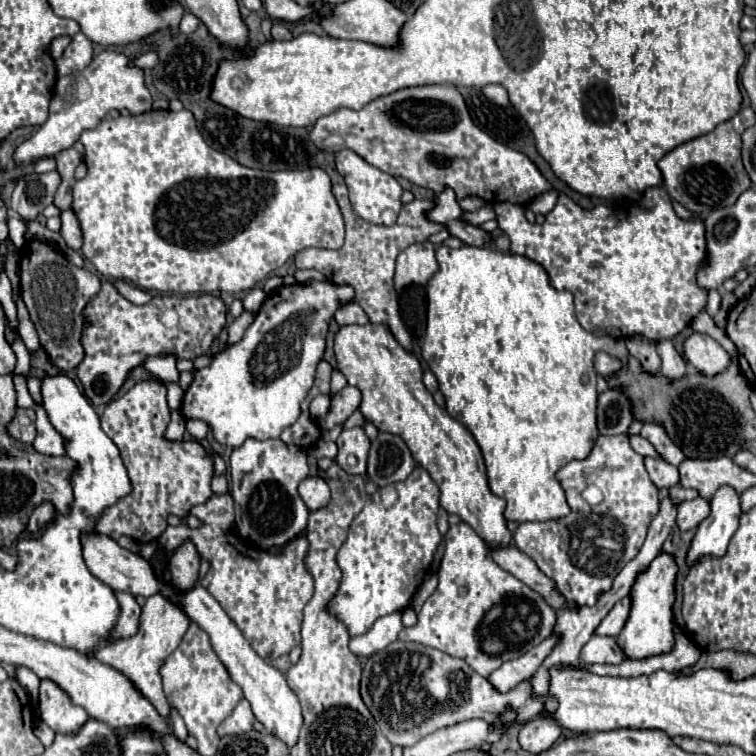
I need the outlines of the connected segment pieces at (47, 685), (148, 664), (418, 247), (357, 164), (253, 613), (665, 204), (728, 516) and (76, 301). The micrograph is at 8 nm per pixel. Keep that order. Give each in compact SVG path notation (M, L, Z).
M52 680L40 682L40 716L54 730L62 734L74 734L88 720L88 714L70 704L70 696L58 688Z
M156 592L154 596L146 598L146 602L142 606L138 632L130 638L120 638L120 640L114 640L114 644L106 644L106 646L98 648L98 652L94 652L94 658L98 658L100 662L104 662L108 666L114 666L122 674L126 674L134 682L134 686L154 704L154 708L160 712L160 716L168 718L170 706L162 692L158 668L162 666L164 658L178 648L188 624L190 624L190 620L186 620L186 612L182 612L182 608L178 608L178 604L170 604L170 600L166 600L166 596Z
M418 242L408 246L396 260L396 290L400 292L410 284L426 284L434 272L438 272L438 260L434 256L432 242Z
M340 150L336 154L336 168L344 176L344 182L350 190L350 202L354 206L354 212L364 218L366 222L372 224L382 224L390 226L396 222L396 216L400 212L400 196L402 196L402 186L396 182L394 176L366 164L358 154L352 150Z
M212 494L208 502L194 506L190 514L202 520L200 528L187 528L186 533L174 533L174 528L166 528L158 538L159 544L170 552L184 540L192 540L200 552L200 558L210 560L210 572L202 578L202 586L212 592L230 618L240 620L240 630L250 646L262 658L280 658L282 654L288 654L300 644L302 610L314 594L312 576L304 566L308 540L298 536L290 540L280 554L260 552L250 558L244 550L240 550L236 536L230 536L230 528L234 524L234 504L230 494Z
M648 188L638 204L628 210L618 208L618 218L616 208L596 206L594 210L582 210L564 194L560 194L556 208L546 216L544 224L532 226L520 204L494 204L494 212L498 226L510 238L510 252L538 262L556 290L570 290L574 294L576 318L580 326L592 334L608 334L614 338L638 334L658 342L676 336L706 306L708 294L696 286L696 270L706 256L704 222L698 214L690 222L680 220L664 188Z
M730 486L718 488L712 498L712 512L710 516L698 526L698 532L692 540L688 562L694 564L700 556L712 554L722 556L732 534L738 530L742 508L740 508L740 494L734 492Z
M30 240L20 250L20 292L28 306L30 318L38 330L40 344L60 370L76 368L84 350L80 344L82 332L82 308L100 290L100 278L86 268L78 268L66 260L66 256L50 242Z

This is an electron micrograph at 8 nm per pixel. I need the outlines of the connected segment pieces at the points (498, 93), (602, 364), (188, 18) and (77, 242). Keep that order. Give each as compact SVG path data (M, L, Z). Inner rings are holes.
M488 84L488 86L484 86L484 88L482 88L482 94L484 94L488 100L492 100L494 104L498 104L498 106L506 106L506 104L508 104L508 94L506 94L506 90L504 90L502 86L498 86L498 84Z
M598 352L596 354L596 360L594 360L594 366L596 366L596 372L598 374L606 376L606 374L614 374L616 370L620 370L622 368L622 362L618 358L612 358L612 356L604 354L604 352Z
M186 12L184 18L182 18L182 22L180 22L180 32L182 32L182 34L190 34L190 32L194 32L198 26L200 26L200 20L198 20L192 12Z
M72 210L62 212L60 218L62 218L62 230L60 230L60 236L64 238L66 246L72 248L72 250L80 250L80 248L82 248L82 230L80 230L78 218L74 216Z

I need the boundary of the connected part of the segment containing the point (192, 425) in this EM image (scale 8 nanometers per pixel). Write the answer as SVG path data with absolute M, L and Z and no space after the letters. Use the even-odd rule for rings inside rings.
M192 419L187 421L186 430L192 434L192 438L196 438L196 440L202 440L204 436L207 436L208 427L203 421Z

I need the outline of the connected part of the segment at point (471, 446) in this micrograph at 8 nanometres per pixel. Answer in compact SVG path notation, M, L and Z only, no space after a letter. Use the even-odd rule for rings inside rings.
M386 324L340 328L334 338L334 354L338 370L346 376L348 384L362 392L358 410L364 420L372 422L380 432L402 436L416 464L426 468L430 478L438 484L440 506L448 514L458 514L486 544L510 544L512 534L508 532L502 516L506 500L494 496L488 488L484 458L474 436L466 426L440 408L422 384L422 368L418 358L398 344Z

